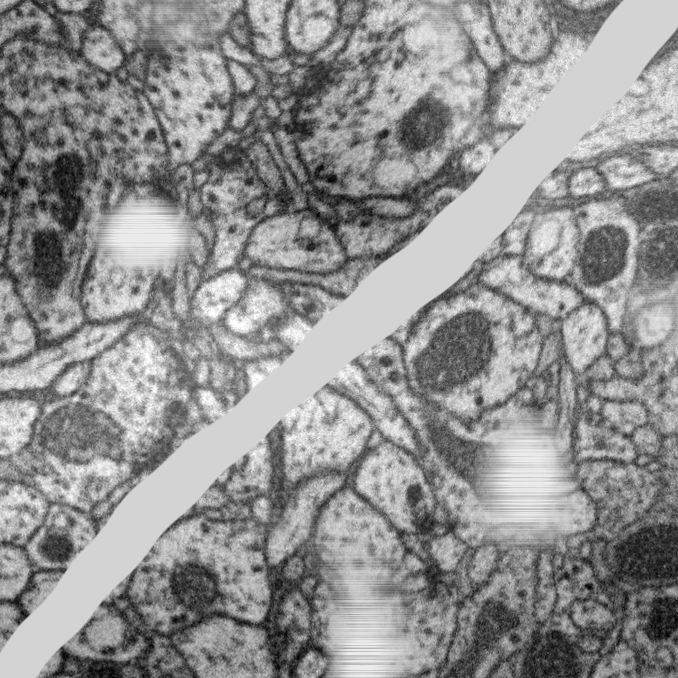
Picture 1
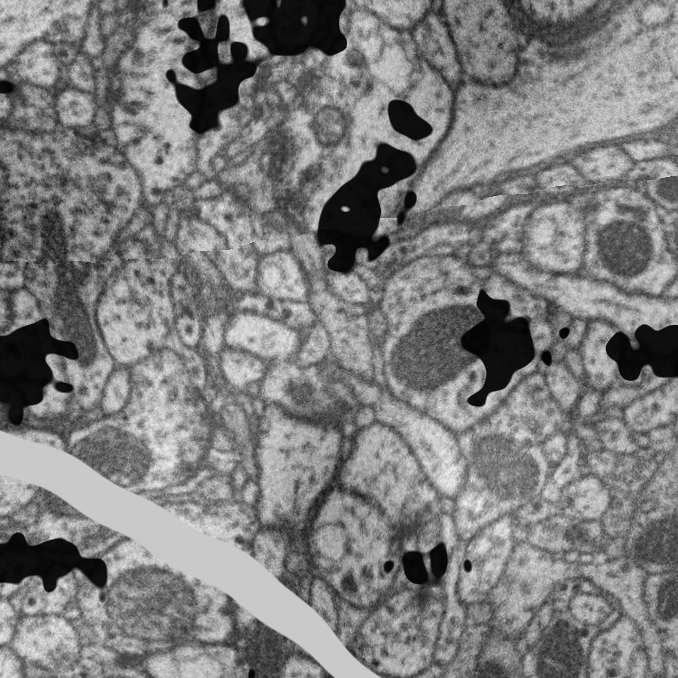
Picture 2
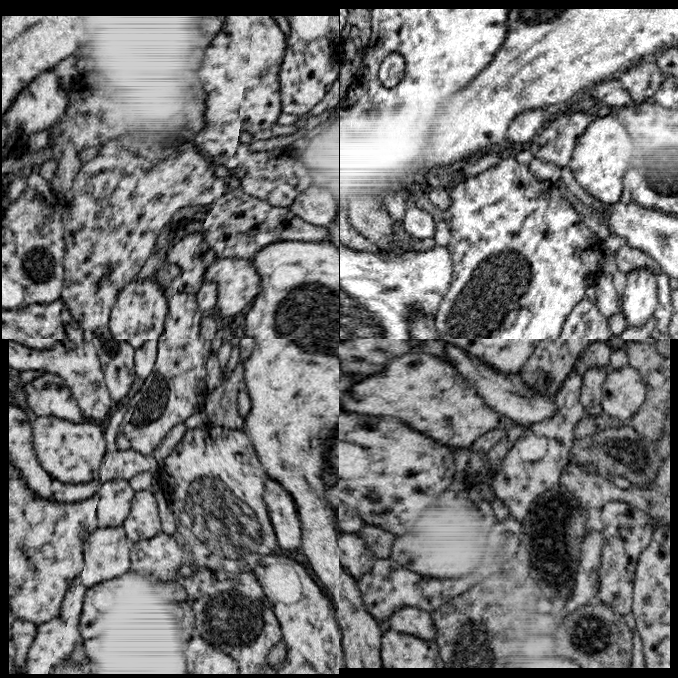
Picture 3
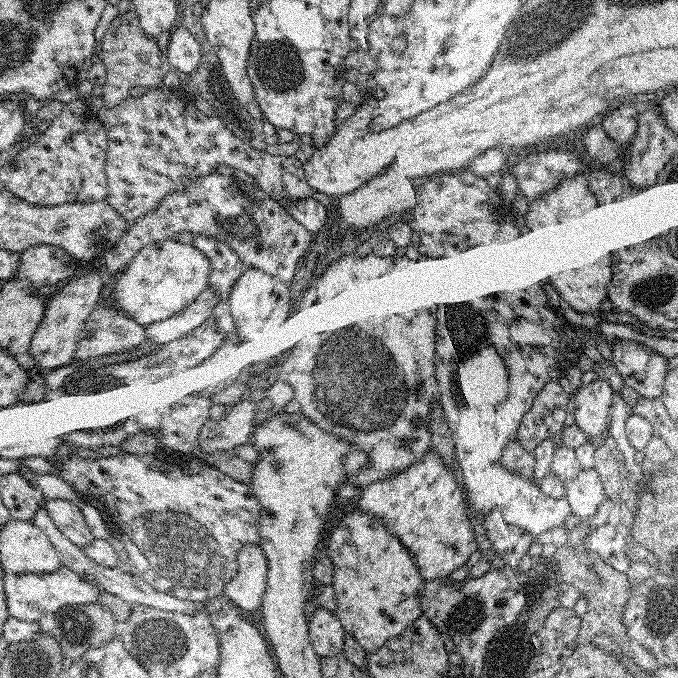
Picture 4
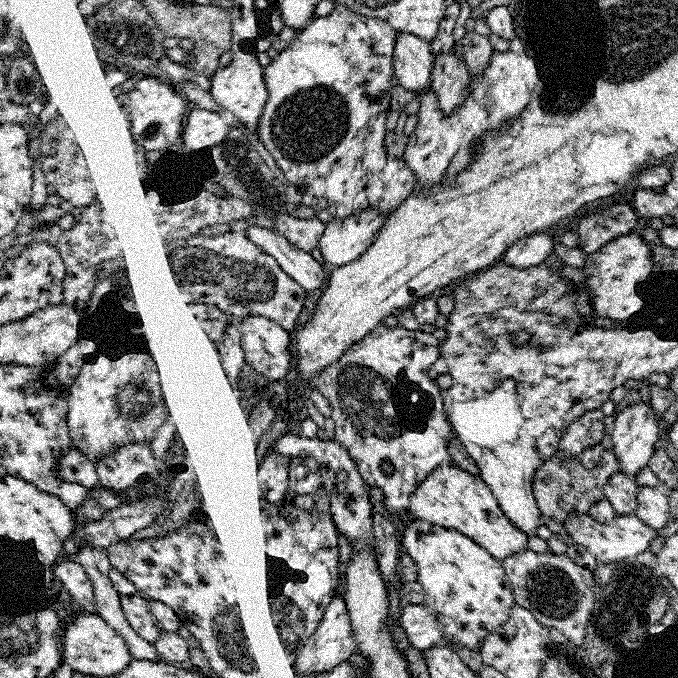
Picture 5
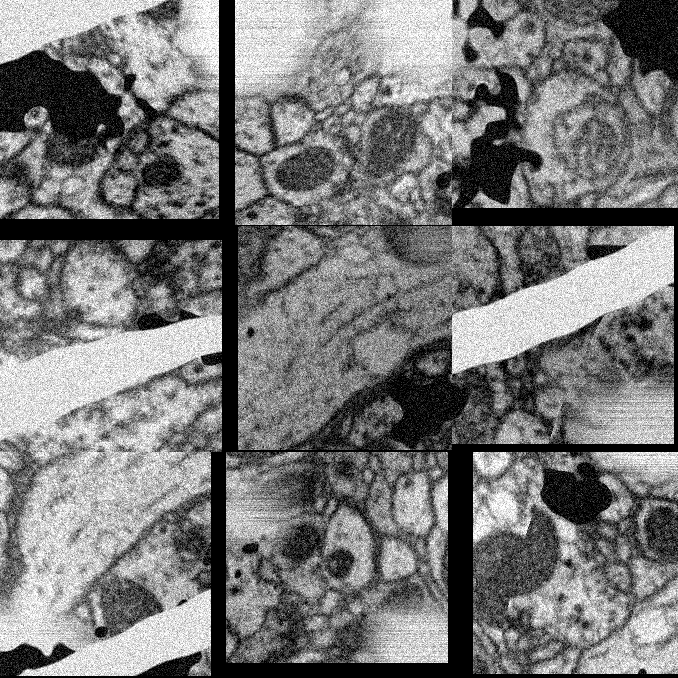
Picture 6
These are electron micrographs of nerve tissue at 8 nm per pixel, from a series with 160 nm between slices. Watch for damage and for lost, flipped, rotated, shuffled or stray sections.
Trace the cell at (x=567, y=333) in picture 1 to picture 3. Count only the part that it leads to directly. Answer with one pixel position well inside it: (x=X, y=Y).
(x=639, y=300)

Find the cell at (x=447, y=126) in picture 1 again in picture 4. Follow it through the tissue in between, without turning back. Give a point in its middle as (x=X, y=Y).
(x=453, y=38)

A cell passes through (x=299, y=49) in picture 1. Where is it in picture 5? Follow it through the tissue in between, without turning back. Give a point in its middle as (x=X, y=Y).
(x=414, y=63)

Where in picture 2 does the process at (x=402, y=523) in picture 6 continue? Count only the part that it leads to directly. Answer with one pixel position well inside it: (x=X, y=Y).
(x=155, y=102)

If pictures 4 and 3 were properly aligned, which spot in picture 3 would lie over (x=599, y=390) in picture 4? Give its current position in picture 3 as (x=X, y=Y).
(x=639, y=297)

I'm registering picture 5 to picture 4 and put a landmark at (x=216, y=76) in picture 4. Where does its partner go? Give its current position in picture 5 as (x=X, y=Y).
(x=240, y=147)

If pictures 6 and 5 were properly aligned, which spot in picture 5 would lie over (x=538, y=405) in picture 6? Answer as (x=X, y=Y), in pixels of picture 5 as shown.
(x=112, y=617)

